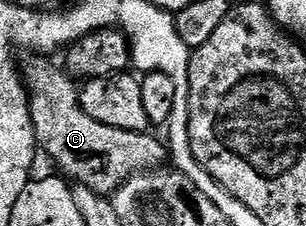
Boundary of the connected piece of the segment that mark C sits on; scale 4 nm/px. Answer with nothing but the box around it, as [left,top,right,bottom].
[21,55,163,195]

